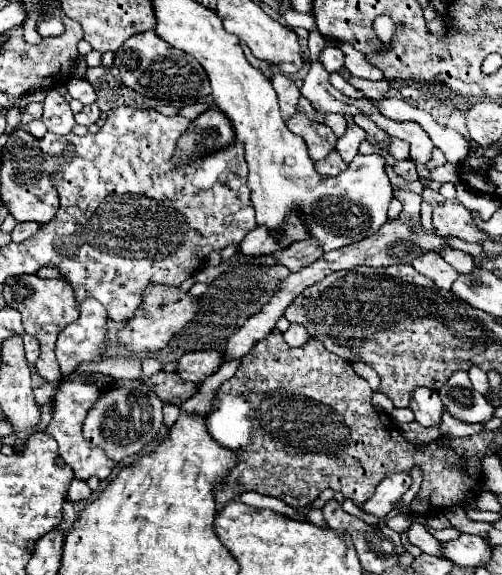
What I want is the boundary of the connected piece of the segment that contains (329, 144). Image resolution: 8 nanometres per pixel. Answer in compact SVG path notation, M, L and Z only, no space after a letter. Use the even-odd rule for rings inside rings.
M297 112L295 116L291 116L287 120L287 126L291 132L299 134L307 142L309 154L313 160L323 160L337 146L335 132L329 126L325 126L317 120L311 120L307 114Z

